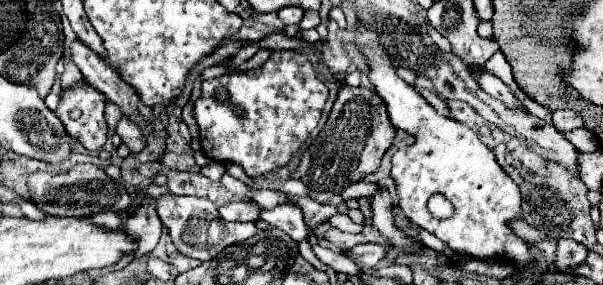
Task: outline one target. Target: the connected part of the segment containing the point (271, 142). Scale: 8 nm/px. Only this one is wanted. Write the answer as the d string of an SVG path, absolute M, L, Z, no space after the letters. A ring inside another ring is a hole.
M274 51L258 69L202 81L202 95L194 107L202 151L218 163L242 165L250 177L270 173L288 165L292 155L304 145L310 131L318 125L326 99L328 87L316 77L308 57L298 51ZM218 87L228 89L228 103L214 99ZM234 107L240 107L242 115Z

